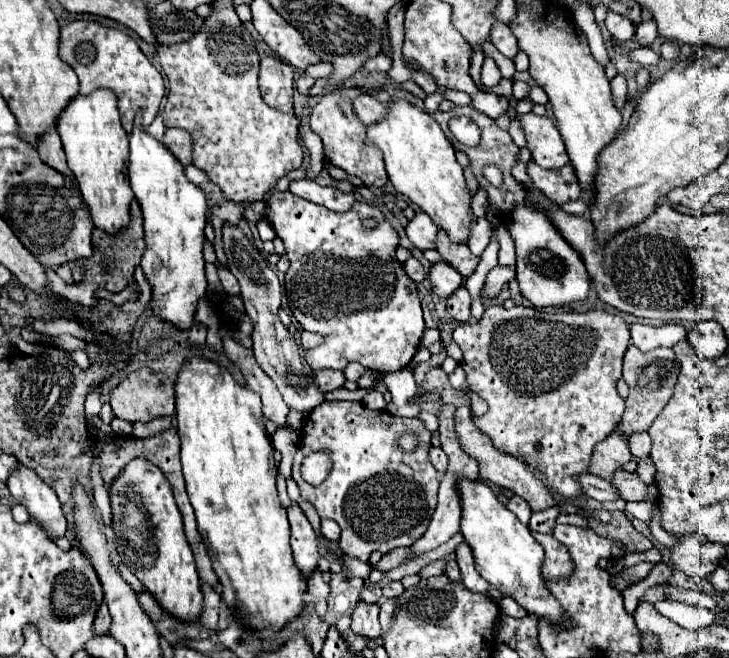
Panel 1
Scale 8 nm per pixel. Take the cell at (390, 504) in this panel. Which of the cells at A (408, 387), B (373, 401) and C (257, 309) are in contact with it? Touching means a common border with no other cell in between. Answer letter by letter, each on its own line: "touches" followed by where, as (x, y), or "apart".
A: touches (399, 414)
B: touches (371, 409)
C: touches (315, 406)

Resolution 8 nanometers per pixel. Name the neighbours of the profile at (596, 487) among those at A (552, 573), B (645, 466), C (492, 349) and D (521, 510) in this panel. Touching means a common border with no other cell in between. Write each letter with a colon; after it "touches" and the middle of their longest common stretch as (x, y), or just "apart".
A: apart
B: apart
C: touches (581, 485)
D: apart

